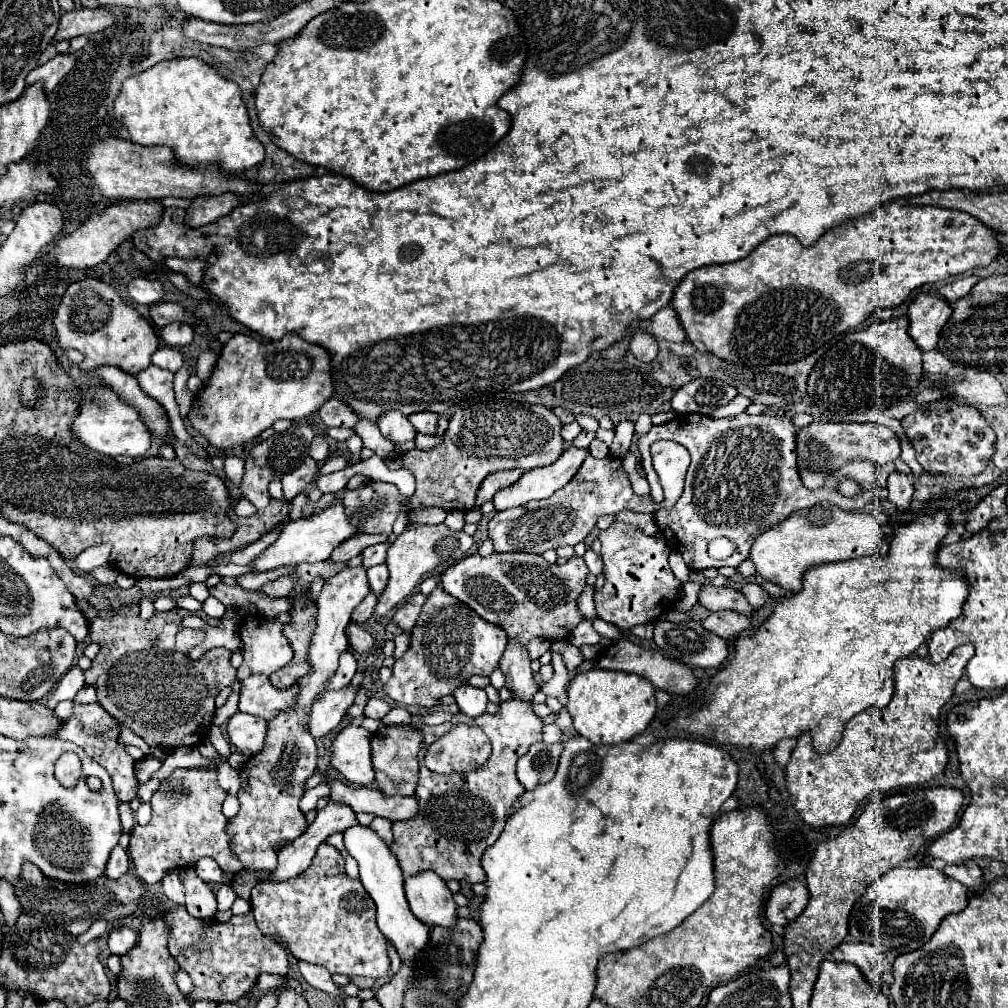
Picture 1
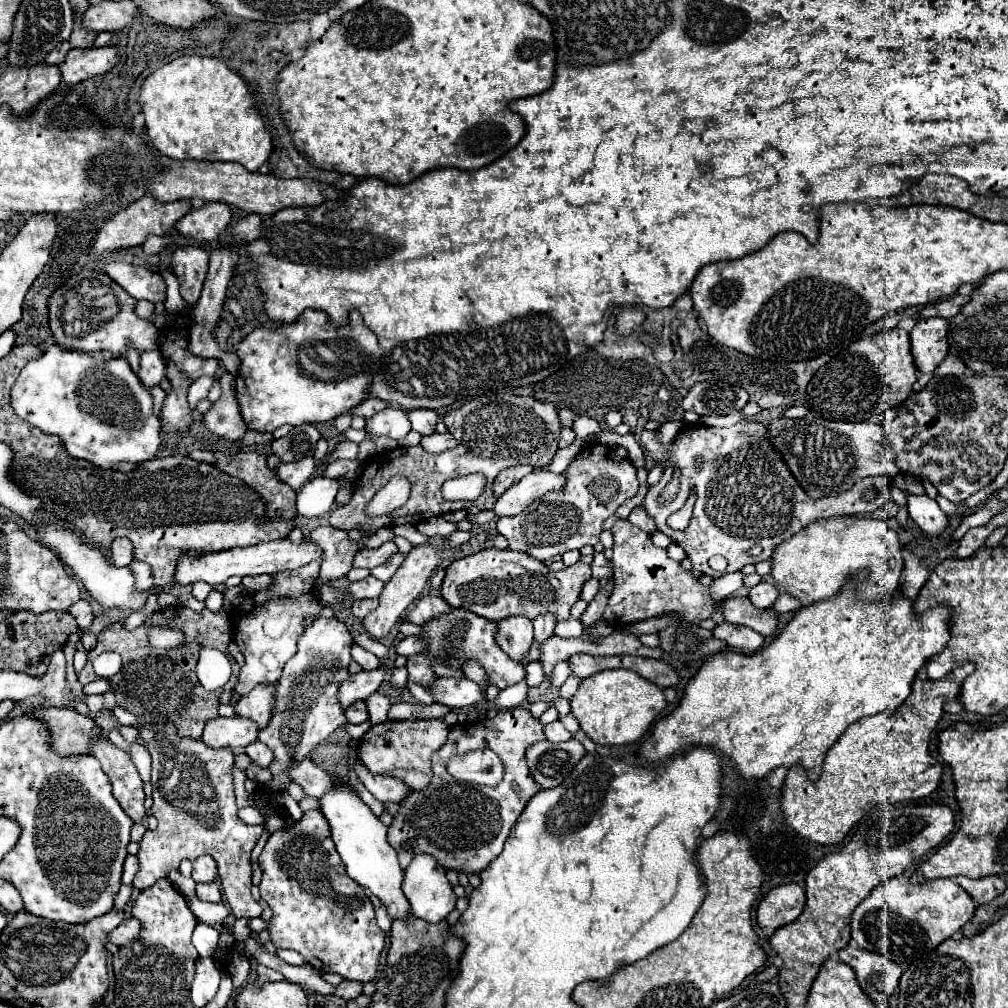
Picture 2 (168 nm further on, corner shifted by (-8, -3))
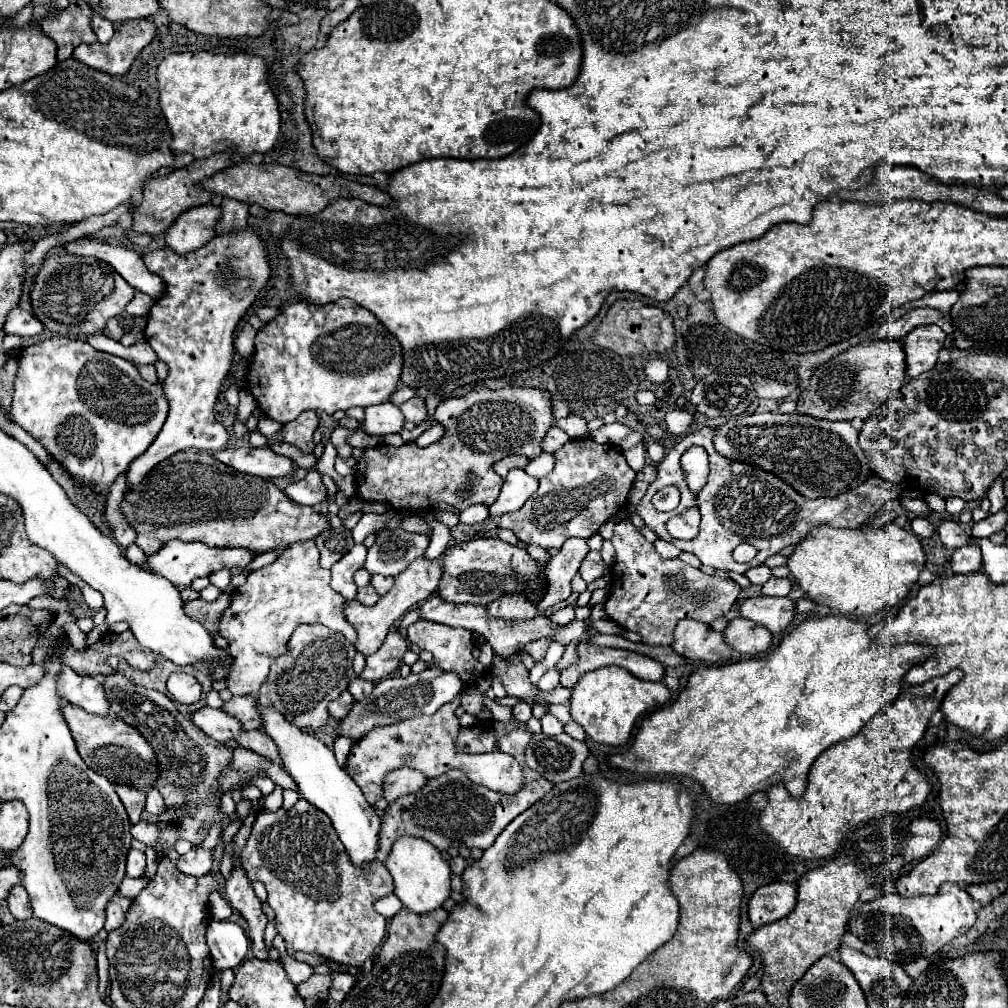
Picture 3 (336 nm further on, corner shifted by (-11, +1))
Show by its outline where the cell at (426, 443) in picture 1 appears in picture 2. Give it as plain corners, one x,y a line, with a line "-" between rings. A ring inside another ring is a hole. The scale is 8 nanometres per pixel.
433,433
433,435
427,435
427,437
421,439
421,447
427,453
443,453
447,449
453,449
455,445
457,445
457,441
453,441
451,433
445,433
445,435

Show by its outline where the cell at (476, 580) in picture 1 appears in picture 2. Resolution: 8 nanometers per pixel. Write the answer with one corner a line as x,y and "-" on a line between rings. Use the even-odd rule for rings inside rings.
485,549
475,555
453,561
441,585
441,597
451,607
463,607
489,621
523,615
535,619
537,615
553,613
557,621
569,619
571,607
581,599
583,583
591,579
591,567
575,563
563,571
551,571
545,563
511,549

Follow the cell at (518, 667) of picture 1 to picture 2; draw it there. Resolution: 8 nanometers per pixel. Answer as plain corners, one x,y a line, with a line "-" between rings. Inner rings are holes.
507,617
497,623
499,635
497,643
499,647
519,665
525,663
525,655
529,653
533,645
533,623
527,617

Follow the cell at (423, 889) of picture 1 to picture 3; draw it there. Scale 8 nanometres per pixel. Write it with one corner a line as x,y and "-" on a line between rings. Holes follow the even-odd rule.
400,837
392,845
384,867
394,879
394,895
414,913
428,913
438,909
450,895
450,867
442,859
440,851
428,841
420,841
418,837

